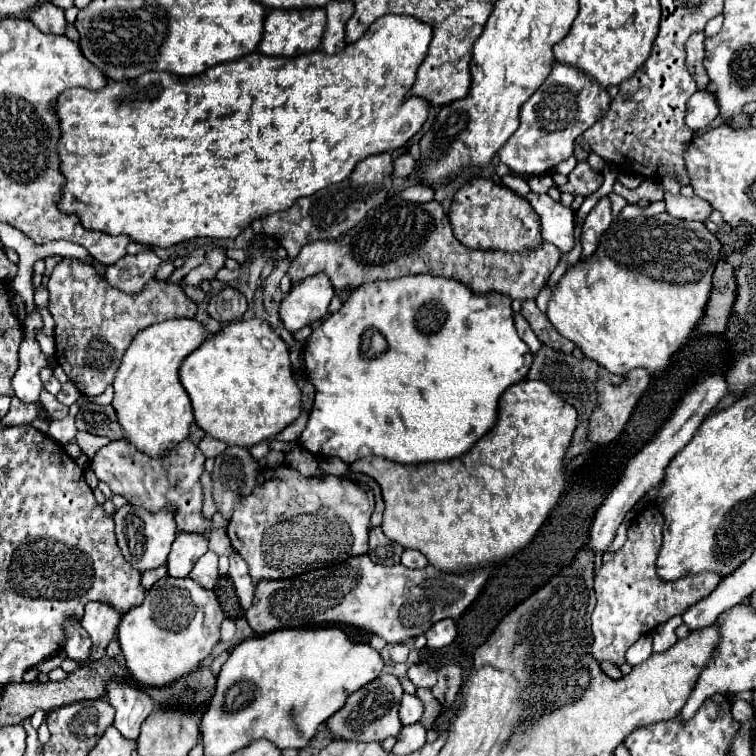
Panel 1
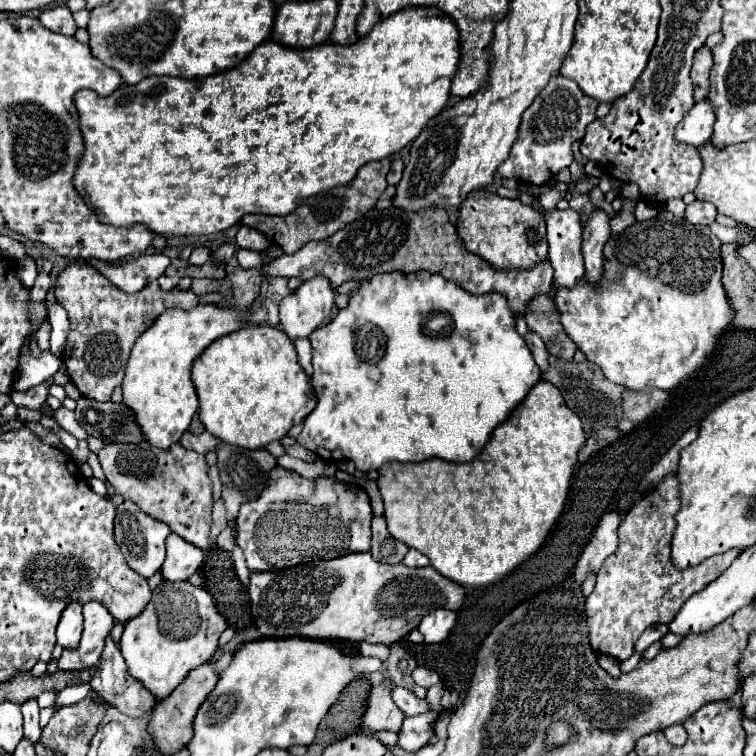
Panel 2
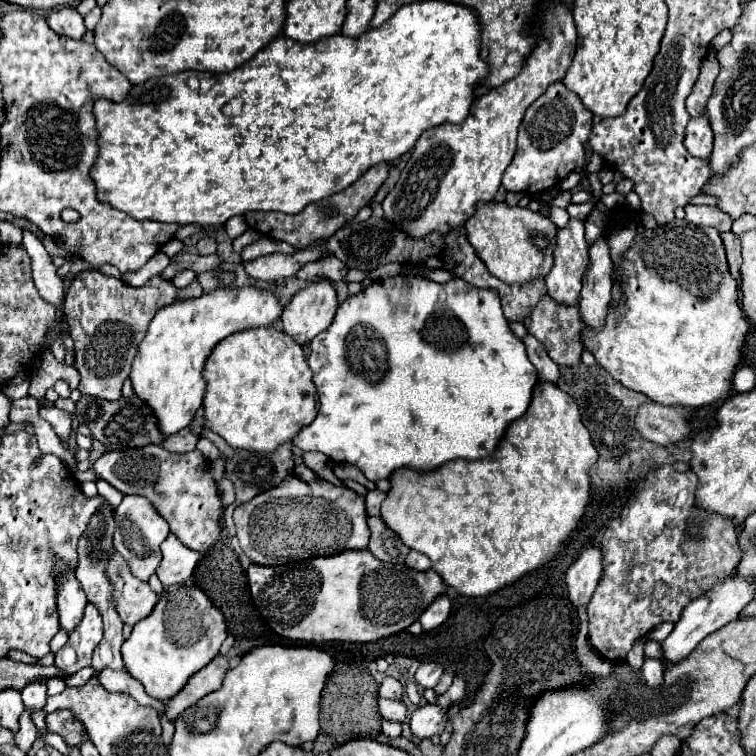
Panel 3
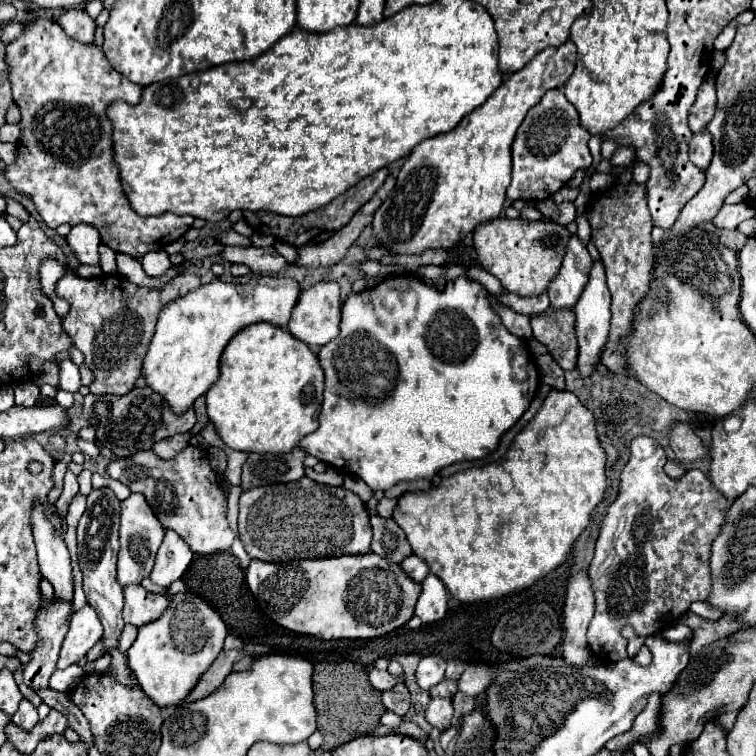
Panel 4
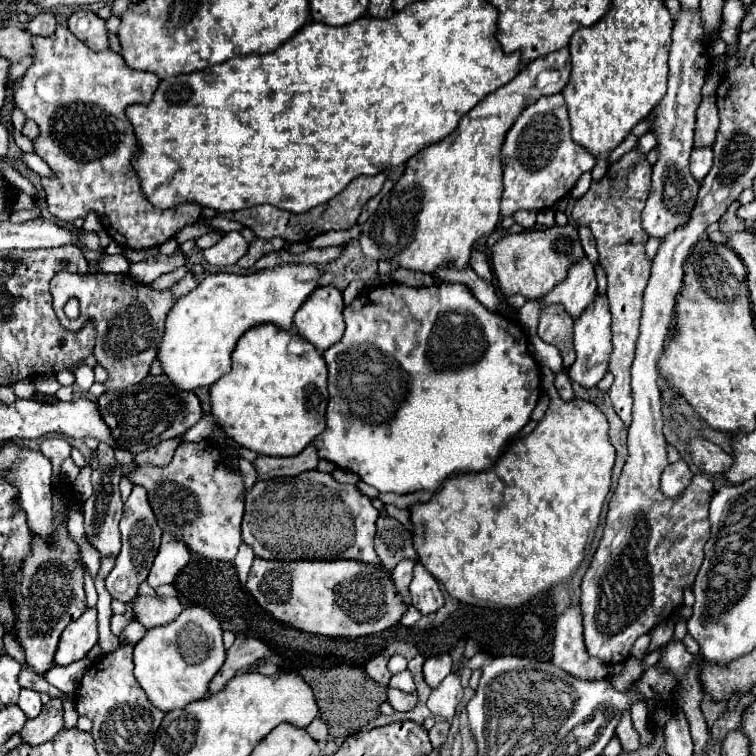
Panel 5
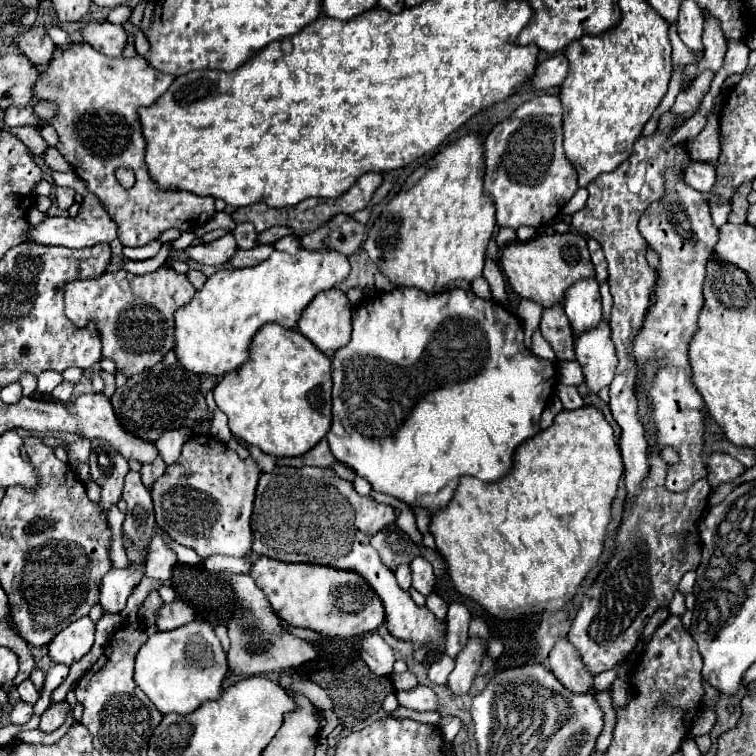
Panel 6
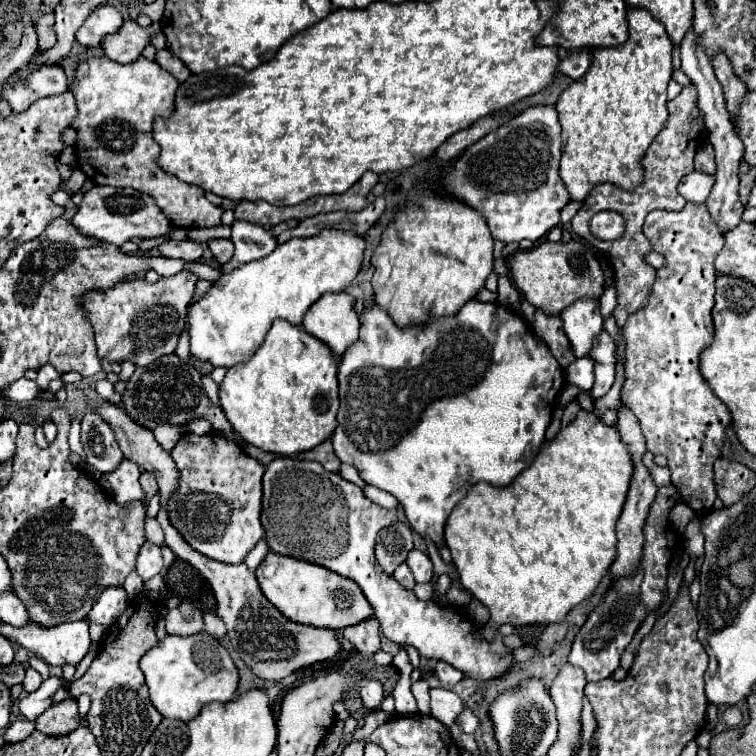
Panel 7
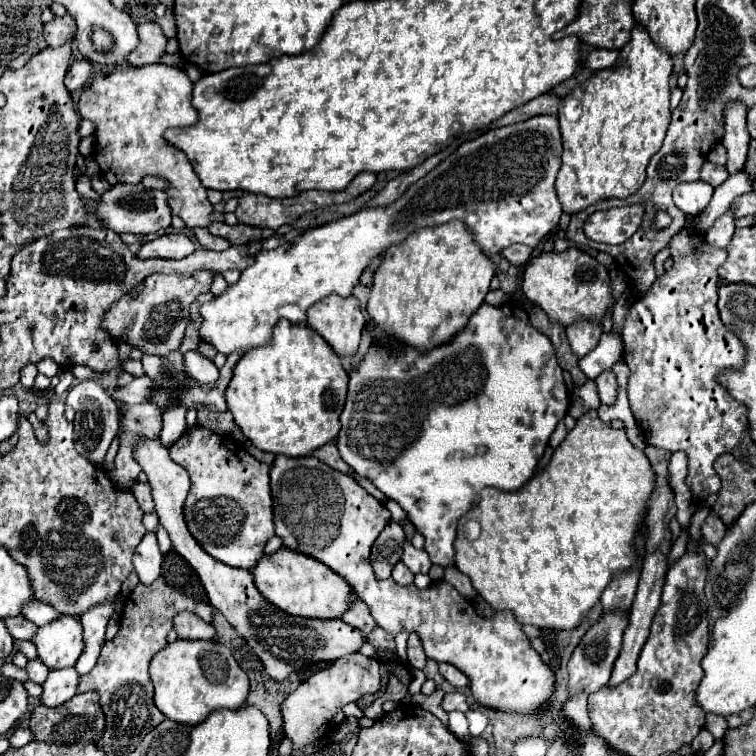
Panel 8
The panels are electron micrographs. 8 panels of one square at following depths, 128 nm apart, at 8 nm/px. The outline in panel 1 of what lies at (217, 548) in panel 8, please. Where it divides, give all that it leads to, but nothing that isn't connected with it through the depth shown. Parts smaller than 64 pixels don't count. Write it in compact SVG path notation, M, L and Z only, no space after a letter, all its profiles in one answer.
M126 440L110 442L100 448L90 460L90 470L100 482L106 482L114 494L124 496L130 504L142 506L150 512L158 512L166 506L176 508L176 524L180 532L208 532L212 522L202 518L202 488L200 476L204 472L204 456L190 440L180 442L170 454L162 458L150 458L138 452Z

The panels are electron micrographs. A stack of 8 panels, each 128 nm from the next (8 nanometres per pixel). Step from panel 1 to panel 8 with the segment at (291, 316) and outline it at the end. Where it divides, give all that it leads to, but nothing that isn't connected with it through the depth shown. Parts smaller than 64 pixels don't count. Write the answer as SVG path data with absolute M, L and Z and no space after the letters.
M326 296L308 310L308 326L314 328L340 358L352 358L360 344L360 332L366 324L354 296Z

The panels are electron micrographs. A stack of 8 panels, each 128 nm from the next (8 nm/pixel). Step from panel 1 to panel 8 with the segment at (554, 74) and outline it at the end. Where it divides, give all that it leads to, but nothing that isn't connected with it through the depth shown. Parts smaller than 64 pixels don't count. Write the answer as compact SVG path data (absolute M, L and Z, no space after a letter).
M548 114L528 118L526 122L520 124L488 130L476 140L464 142L442 164L438 164L422 180L412 184L406 190L406 194L398 198L392 206L368 208L356 212L352 216L312 228L302 236L296 236L292 240L292 246L284 244L278 250L262 250L254 258L254 264L250 264L250 268L246 268L240 274L240 280L236 284L230 284L226 292L200 306L200 316L202 316L202 324L198 330L200 340L214 346L224 356L232 352L244 354L250 348L262 346L270 340L272 328L278 322L278 318L286 318L294 324L304 324L306 310L316 302L320 302L322 298L326 298L328 294L350 296L352 288L358 284L358 278L362 270L368 266L368 262L374 256L384 254L390 244L402 242L408 234L420 228L446 224L454 218L462 220L468 226L476 244L488 256L494 256L496 252L502 252L504 248L516 242L534 248L536 244L542 242L544 236L548 236L558 226L558 220L562 216L562 204L554 188L556 174L560 170L560 154L562 154L562 142L560 142L558 118Z

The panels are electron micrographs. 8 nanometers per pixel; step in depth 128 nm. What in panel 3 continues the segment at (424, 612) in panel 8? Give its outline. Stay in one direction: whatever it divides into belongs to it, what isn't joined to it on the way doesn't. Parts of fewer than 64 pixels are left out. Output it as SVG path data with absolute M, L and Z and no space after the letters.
M288 476L280 486L234 510L236 538L250 562L260 566L282 566L344 550L362 550L370 538L366 518L364 496L320 478L302 482L296 476Z

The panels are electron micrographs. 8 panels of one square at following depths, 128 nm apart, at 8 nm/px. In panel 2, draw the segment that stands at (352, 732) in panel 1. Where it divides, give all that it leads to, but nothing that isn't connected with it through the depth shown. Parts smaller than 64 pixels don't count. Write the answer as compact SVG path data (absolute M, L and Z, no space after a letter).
M384 680L378 686L372 686L368 700L366 700L362 724L360 724L360 730L364 734L376 734L376 732L382 732L382 730L390 730L390 732L400 730L404 714L392 702L390 688L394 688L394 684L390 680Z

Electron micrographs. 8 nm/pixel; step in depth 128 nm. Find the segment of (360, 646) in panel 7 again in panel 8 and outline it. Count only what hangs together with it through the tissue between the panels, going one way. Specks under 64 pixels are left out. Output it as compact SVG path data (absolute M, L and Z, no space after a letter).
M358 598L352 600L352 606L350 606L350 610L342 616L342 620L344 620L348 626L358 628L364 636L368 636L368 634L374 630L374 626L376 626L376 622L374 622L374 618L372 618L368 606L366 606L362 600L358 600Z

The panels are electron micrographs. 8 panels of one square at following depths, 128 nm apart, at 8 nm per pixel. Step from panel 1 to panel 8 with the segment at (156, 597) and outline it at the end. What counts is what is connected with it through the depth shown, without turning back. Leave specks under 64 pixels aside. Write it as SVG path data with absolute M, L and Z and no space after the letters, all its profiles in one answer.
M176 640L150 660L154 702L158 710L180 724L200 724L212 710L240 708L248 696L248 676L234 660L230 648L216 640Z

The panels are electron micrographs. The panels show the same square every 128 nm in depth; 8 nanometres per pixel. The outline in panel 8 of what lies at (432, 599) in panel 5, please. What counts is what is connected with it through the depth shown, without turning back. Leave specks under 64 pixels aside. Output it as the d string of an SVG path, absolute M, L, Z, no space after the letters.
M410 542L404 544L404 554L402 554L402 562L414 572L414 574L428 574L432 562L428 558L428 554L424 550L418 550L414 548Z

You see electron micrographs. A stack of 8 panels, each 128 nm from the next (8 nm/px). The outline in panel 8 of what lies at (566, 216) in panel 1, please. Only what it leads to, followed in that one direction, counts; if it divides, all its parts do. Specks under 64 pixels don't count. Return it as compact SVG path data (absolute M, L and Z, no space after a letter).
M580 320L578 324L566 326L566 336L572 352L578 358L584 358L598 346L602 336L602 324L598 324L598 320Z

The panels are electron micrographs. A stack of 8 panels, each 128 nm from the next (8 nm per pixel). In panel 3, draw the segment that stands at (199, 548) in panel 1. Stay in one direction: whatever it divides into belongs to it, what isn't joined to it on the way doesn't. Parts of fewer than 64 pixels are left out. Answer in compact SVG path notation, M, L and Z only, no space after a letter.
M170 534L162 542L162 554L164 558L156 570L156 576L164 586L172 586L188 580L200 560L200 554L186 548L174 534Z

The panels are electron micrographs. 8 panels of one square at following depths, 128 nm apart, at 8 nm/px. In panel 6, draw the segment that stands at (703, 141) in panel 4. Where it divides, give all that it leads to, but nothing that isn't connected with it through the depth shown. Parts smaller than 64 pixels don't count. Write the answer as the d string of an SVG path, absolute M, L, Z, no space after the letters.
M692 160L690 162L690 168L686 168L686 172L684 172L684 180L694 190L698 190L702 194L710 194L710 188L716 182L714 164L698 164L698 162Z

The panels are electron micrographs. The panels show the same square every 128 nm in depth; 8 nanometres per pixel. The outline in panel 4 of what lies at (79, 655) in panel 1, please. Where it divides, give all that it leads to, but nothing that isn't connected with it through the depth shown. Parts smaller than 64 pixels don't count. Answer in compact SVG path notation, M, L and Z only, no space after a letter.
M36 506L32 510L34 524L34 540L40 560L42 576L54 586L54 594L58 600L72 602L74 600L74 574L70 552L62 540L62 534L50 524L50 520L42 514L42 508Z

